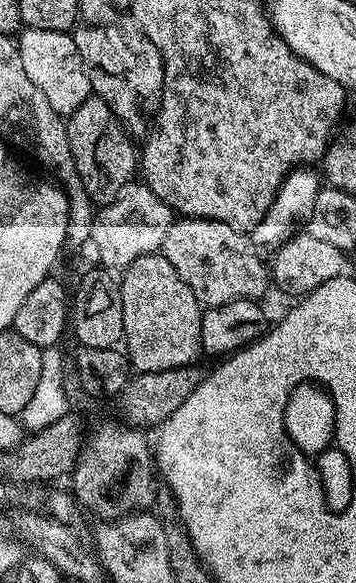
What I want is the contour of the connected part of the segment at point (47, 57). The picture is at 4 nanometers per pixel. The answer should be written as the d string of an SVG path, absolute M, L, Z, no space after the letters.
M23 27L17 33L16 43L20 62L24 62L28 78L32 78L36 90L40 90L44 98L48 98L48 106L52 106L52 110L56 110L59 116L70 117L92 95L86 67L70 32Z

